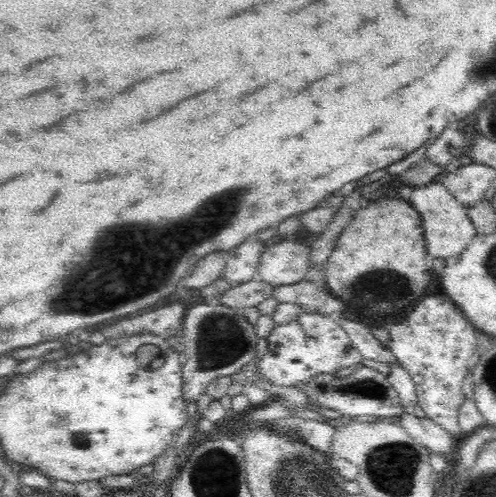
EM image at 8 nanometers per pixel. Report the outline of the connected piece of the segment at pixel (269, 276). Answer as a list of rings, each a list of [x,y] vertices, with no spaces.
[[[285,238],[265,248],[257,274],[260,280],[276,286],[288,286],[304,280],[310,268],[311,247]]]

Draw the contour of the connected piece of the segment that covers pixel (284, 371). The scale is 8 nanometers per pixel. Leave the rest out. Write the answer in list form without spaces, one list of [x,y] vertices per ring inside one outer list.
[[[302,312],[298,320],[272,328],[262,340],[260,356],[255,364],[259,374],[272,384],[296,386],[317,374],[333,375],[342,368],[360,366],[362,359],[349,334],[330,315]]]

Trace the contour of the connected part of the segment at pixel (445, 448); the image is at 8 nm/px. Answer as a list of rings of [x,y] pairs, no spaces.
[[[402,412],[399,417],[401,419],[396,423],[406,429],[414,440],[423,444],[432,454],[442,454],[447,458],[454,449],[458,438],[430,418],[419,418],[406,412]]]

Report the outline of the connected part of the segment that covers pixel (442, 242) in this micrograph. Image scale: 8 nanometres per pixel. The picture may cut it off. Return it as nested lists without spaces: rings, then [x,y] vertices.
[[[430,183],[424,187],[413,189],[410,199],[412,207],[420,213],[424,227],[424,240],[426,241],[429,258],[450,259],[462,255],[470,246],[470,242],[477,235],[468,209],[442,184]]]

